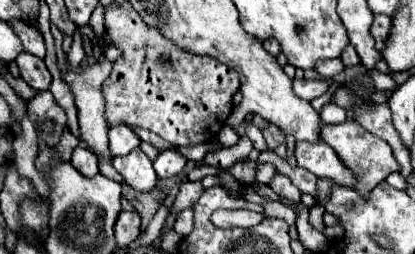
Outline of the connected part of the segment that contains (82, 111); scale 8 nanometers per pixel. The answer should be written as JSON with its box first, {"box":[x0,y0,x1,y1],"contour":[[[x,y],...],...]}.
{"box":[64,62,112,160],"contour":[[[98,62],[96,66],[82,66],[78,70],[72,70],[68,66],[68,72],[64,74],[66,84],[70,86],[74,98],[76,98],[76,108],[78,108],[78,124],[80,124],[80,134],[82,140],[96,150],[96,154],[106,156],[108,160],[112,160],[112,154],[108,150],[108,128],[106,128],[106,118],[104,118],[104,98],[102,98],[102,82],[110,76],[112,72],[112,62]]]}

